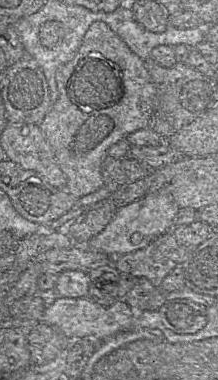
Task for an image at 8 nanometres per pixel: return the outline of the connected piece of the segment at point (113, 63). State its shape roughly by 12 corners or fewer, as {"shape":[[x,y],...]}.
{"shape":[[104,22],[39,125],[76,199],[149,125],[155,84]]}

